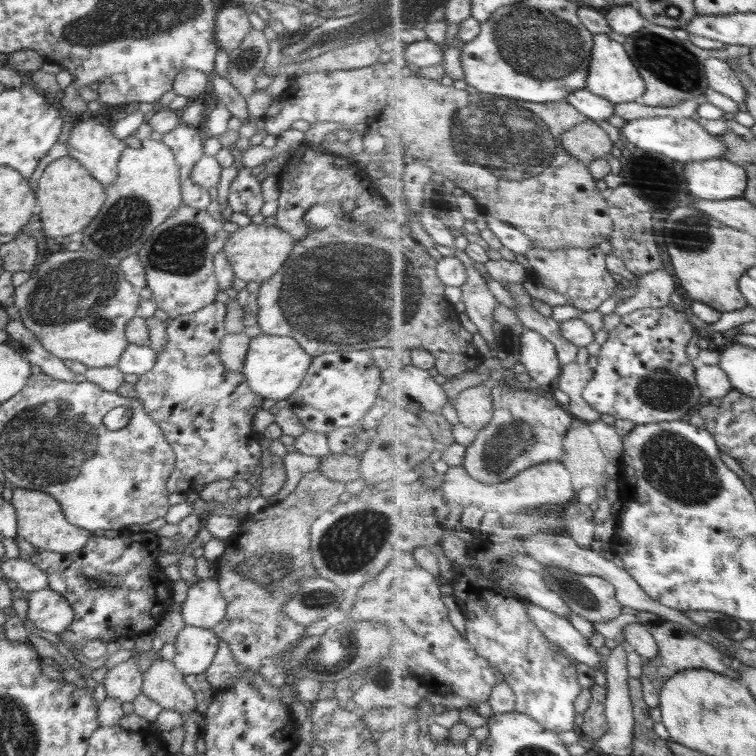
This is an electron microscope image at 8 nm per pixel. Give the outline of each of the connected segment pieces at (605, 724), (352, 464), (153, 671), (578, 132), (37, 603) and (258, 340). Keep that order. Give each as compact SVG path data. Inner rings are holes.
M596 684L591 688L591 693L593 694L593 701L584 713L585 722L580 732L599 740L611 729L607 718L609 689Z
M331 453L320 457L318 471L332 481L347 484L355 480L363 480L360 472L360 456L348 456L346 453Z
M154 660L143 674L142 693L163 709L189 713L196 710L195 692L188 687L182 674L172 661Z
M594 119L570 129L561 139L565 149L587 165L608 156L616 145L610 139L610 134Z
M45 588L31 592L27 601L27 618L38 630L59 635L74 620L74 611L70 603L55 590Z
M260 335L251 337L244 359L243 375L248 386L264 399L281 401L287 399L301 385L312 356L288 336Z

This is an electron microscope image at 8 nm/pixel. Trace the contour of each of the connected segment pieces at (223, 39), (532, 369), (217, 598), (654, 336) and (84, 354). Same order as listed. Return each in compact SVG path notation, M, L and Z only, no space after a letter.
M219 6L215 18L215 41L228 53L236 52L242 39L252 28L248 21L248 9L243 6L226 8Z
M526 329L522 335L521 364L540 384L555 385L563 373L563 362L557 346L545 334Z
M203 581L189 587L187 597L180 604L180 612L185 624L198 628L213 629L226 615L227 602L215 581Z
M670 305L659 309L637 310L623 317L622 324L611 331L608 340L601 345L595 377L583 392L586 402L600 410L600 413L629 420L636 425L687 420L701 408L700 400L704 395L697 381L699 363L692 363L686 352L694 334L696 326L688 324L688 314L678 312L678 307Z
M63 248L52 252L45 262L36 265L30 278L15 287L14 306L18 308L23 325L33 332L39 343L52 356L63 360L78 360L92 368L117 366L128 339L125 324L135 317L141 298L137 287L132 286L117 265L91 253L86 248L68 251Z

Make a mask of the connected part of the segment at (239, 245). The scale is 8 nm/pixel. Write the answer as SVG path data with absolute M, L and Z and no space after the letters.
M250 223L245 227L239 227L235 232L230 233L230 238L225 242L223 253L227 256L230 266L235 276L246 282L256 281L259 284L266 279L274 276L289 257L293 249L293 238L285 230L278 228L276 225L266 226L264 223Z

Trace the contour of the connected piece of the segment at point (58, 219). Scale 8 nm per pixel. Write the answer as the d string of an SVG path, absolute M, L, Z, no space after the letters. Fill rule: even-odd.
M70 155L53 160L43 170L36 196L43 231L48 237L58 240L84 231L92 219L100 214L107 197L104 185Z

